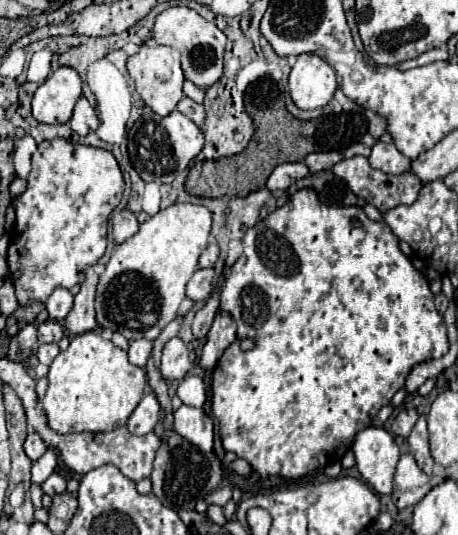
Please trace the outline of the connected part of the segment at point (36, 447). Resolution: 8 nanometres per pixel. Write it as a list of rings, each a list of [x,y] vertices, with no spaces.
[[[29,431],[27,441],[25,441],[25,453],[27,453],[27,457],[29,457],[31,461],[37,461],[37,459],[45,453],[45,449],[47,449],[47,445],[45,445],[43,439],[39,437],[39,433]]]

